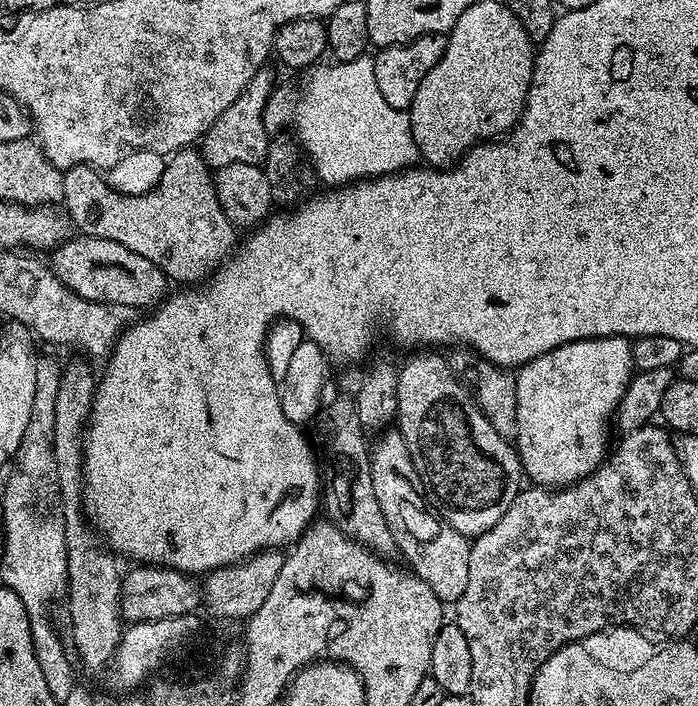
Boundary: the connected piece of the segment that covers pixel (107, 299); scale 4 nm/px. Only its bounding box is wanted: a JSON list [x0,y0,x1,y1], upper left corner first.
[50,234,170,310]

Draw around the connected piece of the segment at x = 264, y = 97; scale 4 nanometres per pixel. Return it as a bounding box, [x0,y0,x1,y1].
[198,67,274,170]

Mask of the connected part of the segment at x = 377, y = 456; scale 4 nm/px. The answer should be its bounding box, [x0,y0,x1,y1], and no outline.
[371,430,472,606]

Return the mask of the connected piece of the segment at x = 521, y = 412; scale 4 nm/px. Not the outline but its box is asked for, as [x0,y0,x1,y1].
[514,336,634,490]

